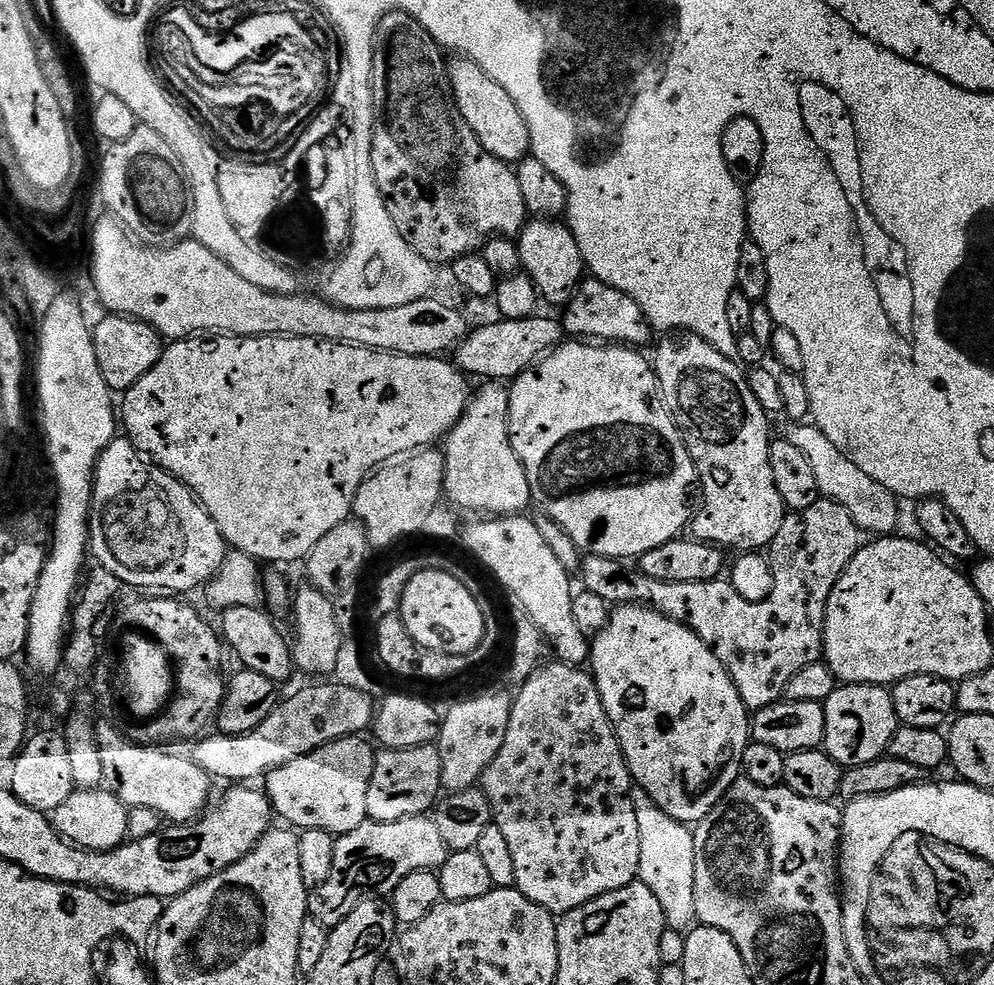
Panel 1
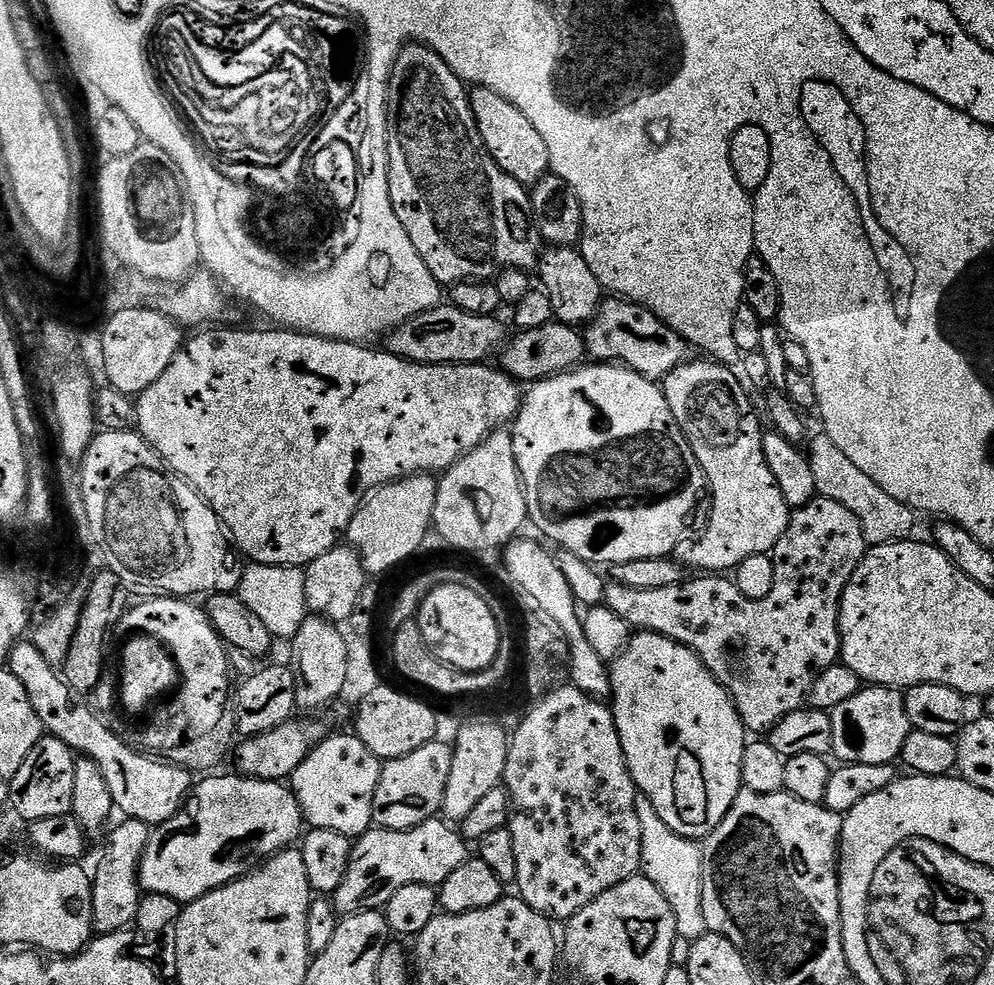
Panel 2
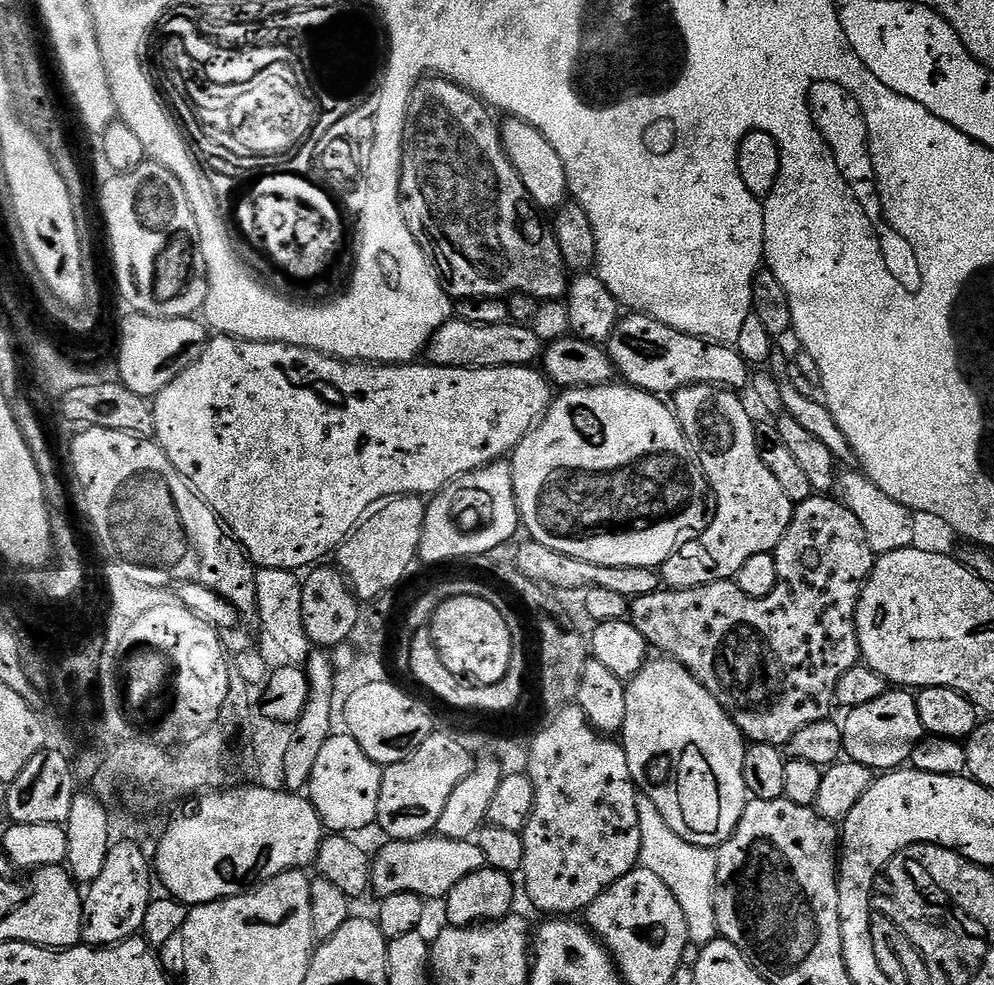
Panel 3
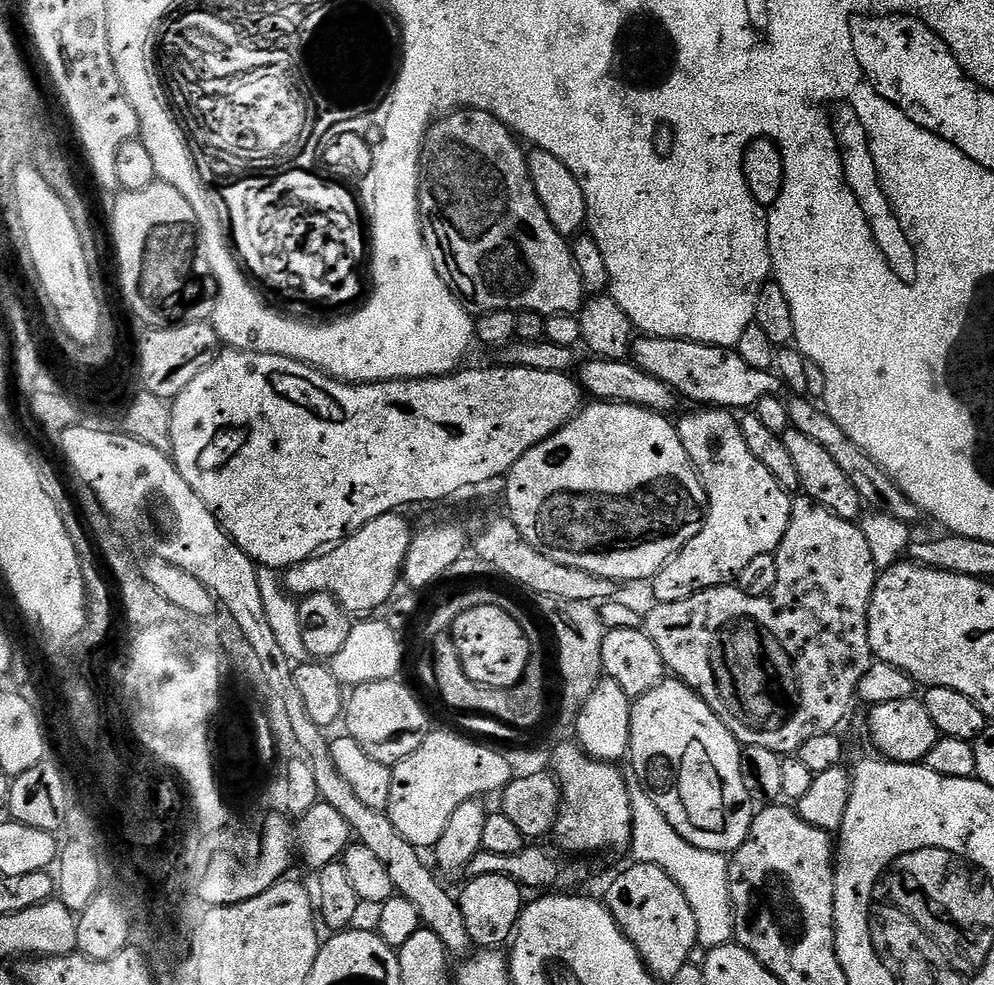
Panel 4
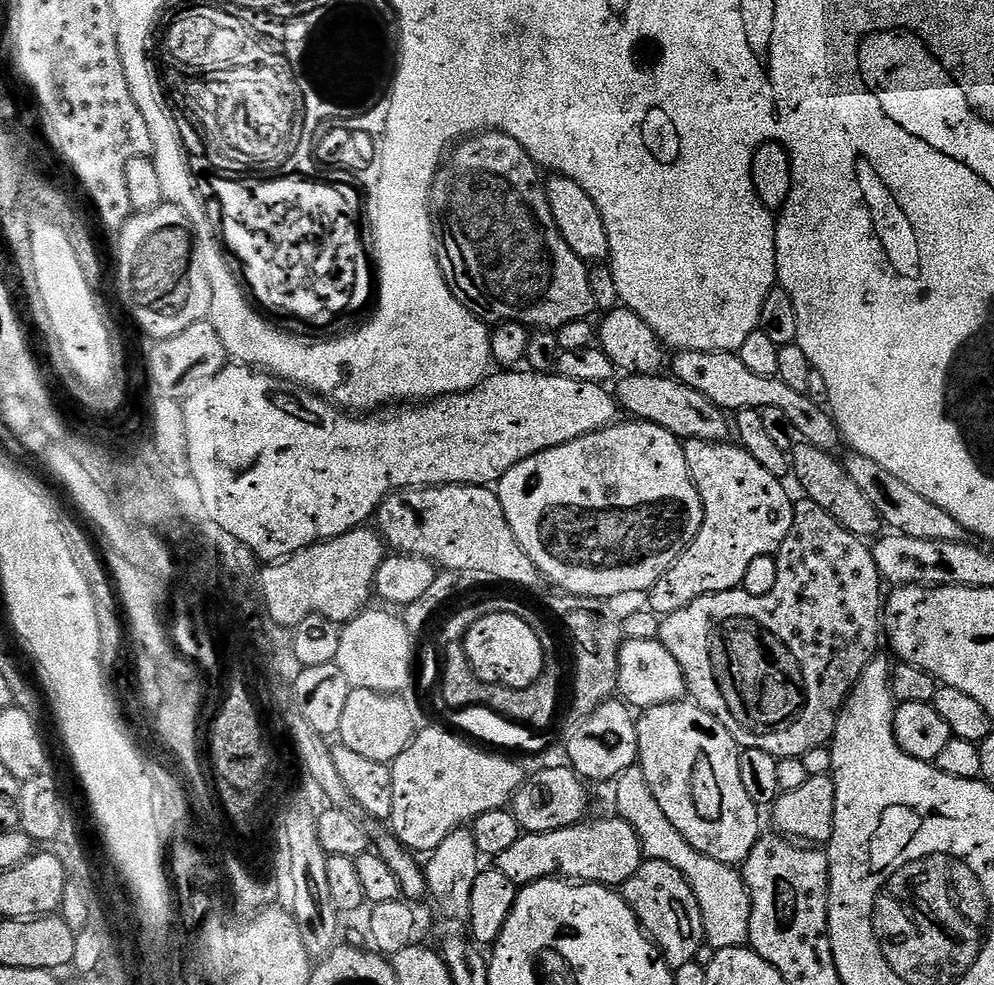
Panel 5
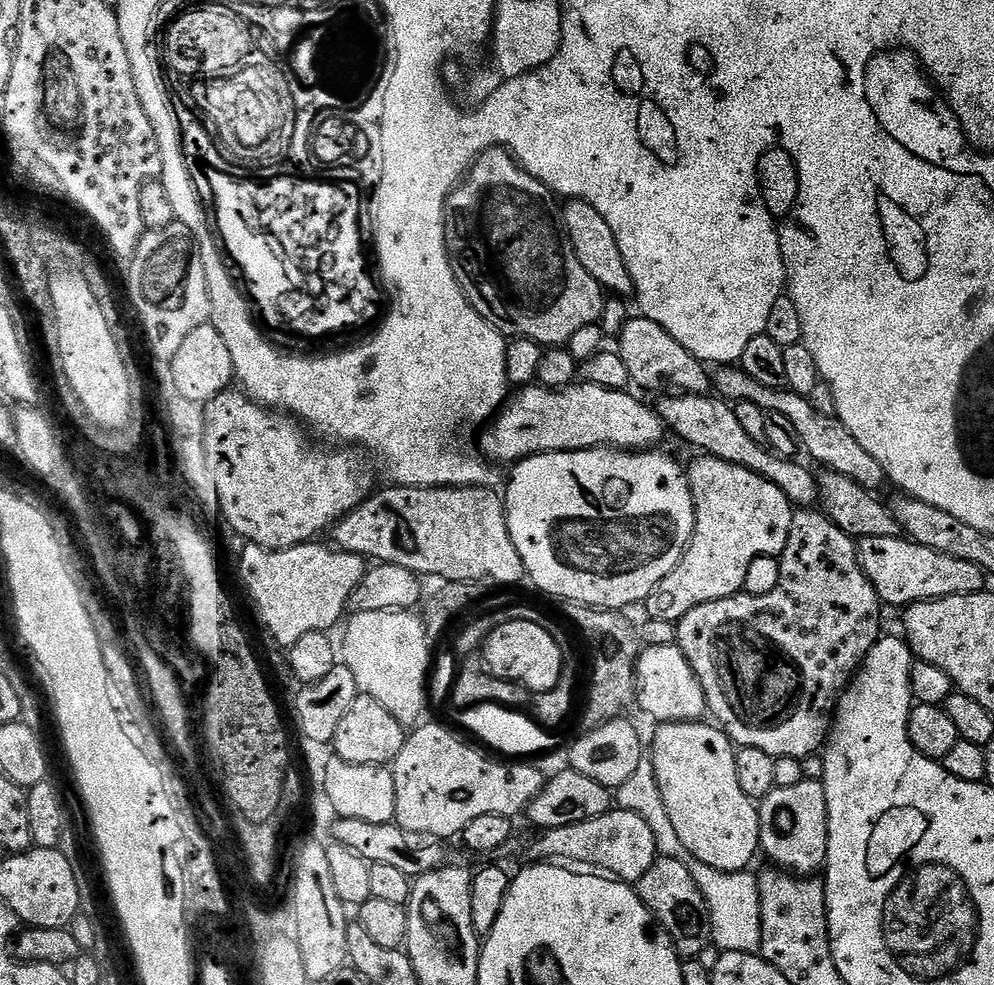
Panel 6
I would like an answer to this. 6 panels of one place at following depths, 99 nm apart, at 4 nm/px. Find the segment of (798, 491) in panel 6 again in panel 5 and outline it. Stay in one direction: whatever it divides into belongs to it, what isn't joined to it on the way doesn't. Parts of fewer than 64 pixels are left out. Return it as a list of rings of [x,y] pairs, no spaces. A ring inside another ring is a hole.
[[[621,375],[615,381],[614,395],[617,405],[623,411],[625,408],[629,412],[627,414],[629,417],[645,420],[645,422],[654,426],[662,426],[662,430],[670,430],[670,434],[674,434],[681,442],[686,440],[709,440],[719,444],[729,439],[730,420],[724,409],[719,408],[714,402],[710,402],[710,398],[706,398],[706,394],[686,386],[671,375]]]

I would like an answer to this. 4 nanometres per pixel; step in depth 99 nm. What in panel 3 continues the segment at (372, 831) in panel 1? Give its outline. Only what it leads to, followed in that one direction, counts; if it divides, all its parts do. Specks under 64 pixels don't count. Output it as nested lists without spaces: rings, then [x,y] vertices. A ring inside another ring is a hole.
[[[429,834],[417,840],[388,840],[380,848],[380,853],[375,853],[372,861],[372,887],[373,893],[377,892],[377,897],[383,898],[390,894],[399,892],[413,892],[423,896],[425,901],[443,901],[444,897],[466,878],[466,874],[474,874],[474,870],[482,870],[486,867],[484,855],[479,846],[472,840],[448,840],[439,834]]]

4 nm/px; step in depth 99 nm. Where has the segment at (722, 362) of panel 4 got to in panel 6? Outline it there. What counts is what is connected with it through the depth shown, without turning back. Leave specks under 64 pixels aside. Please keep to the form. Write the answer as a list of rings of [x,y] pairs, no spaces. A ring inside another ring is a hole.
[[[724,366],[717,372],[720,373],[717,376],[715,373],[714,388],[717,388],[715,391],[723,399],[729,402],[742,400],[754,402],[754,406],[764,409],[765,413],[786,414],[786,419],[794,422],[794,427],[798,430],[798,438],[803,451],[809,452],[818,463],[824,464],[820,466],[827,471],[846,474],[846,478],[858,482],[858,486],[869,490],[880,490],[880,487],[886,484],[882,466],[878,466],[878,462],[874,462],[874,457],[866,454],[866,450],[862,450],[858,438],[854,438],[854,434],[850,434],[850,430],[846,430],[846,426],[836,416],[818,414],[818,410],[814,410],[809,397],[799,396],[784,388],[762,386],[762,382],[754,382],[754,378],[750,378],[750,374],[746,374],[744,369],[739,366]]]

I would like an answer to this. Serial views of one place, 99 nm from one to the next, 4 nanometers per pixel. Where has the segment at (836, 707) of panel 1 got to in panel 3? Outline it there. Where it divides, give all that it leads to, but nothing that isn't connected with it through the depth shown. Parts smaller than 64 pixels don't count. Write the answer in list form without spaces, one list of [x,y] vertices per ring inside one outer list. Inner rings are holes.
[[[889,690],[882,698],[853,708],[845,716],[848,717],[842,720],[843,755],[873,770],[896,770],[907,765],[913,748],[917,748],[926,736],[922,718],[918,718],[916,697],[908,690]]]

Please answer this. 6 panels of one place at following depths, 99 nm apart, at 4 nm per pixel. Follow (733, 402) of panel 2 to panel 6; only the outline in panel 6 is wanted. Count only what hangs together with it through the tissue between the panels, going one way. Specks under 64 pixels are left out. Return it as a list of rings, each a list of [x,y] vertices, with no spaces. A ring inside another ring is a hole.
[[[703,454],[695,457],[697,460],[692,465],[687,465],[686,475],[688,485],[694,498],[696,521],[694,522],[694,535],[688,543],[688,549],[682,554],[678,566],[654,586],[646,601],[646,613],[649,620],[661,620],[676,624],[694,606],[702,606],[706,602],[718,602],[722,598],[744,592],[746,582],[746,569],[750,562],[759,556],[779,557],[783,552],[788,535],[792,529],[792,513],[794,505],[788,501],[786,494],[774,482],[762,478],[754,470],[746,470],[742,466],[734,466],[730,462],[722,462],[713,456]]]

